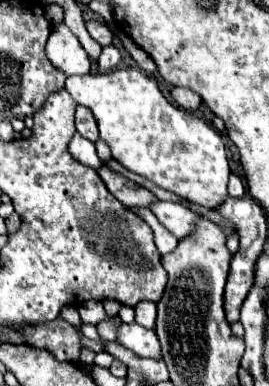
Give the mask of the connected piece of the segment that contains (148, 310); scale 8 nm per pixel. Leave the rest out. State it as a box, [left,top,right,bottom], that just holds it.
[136,302,156,328]

